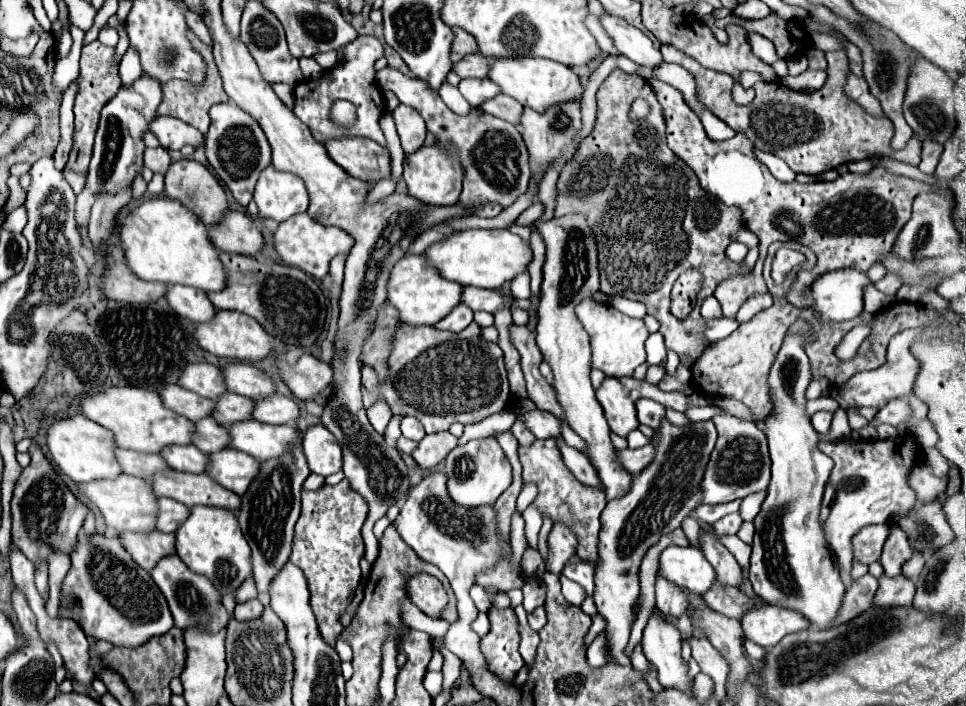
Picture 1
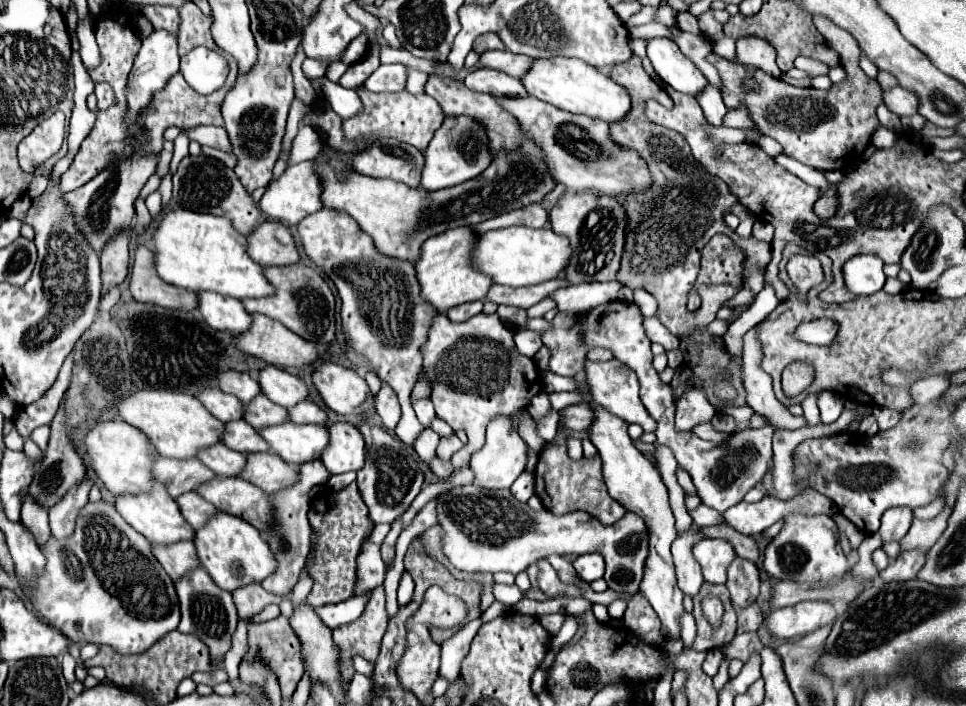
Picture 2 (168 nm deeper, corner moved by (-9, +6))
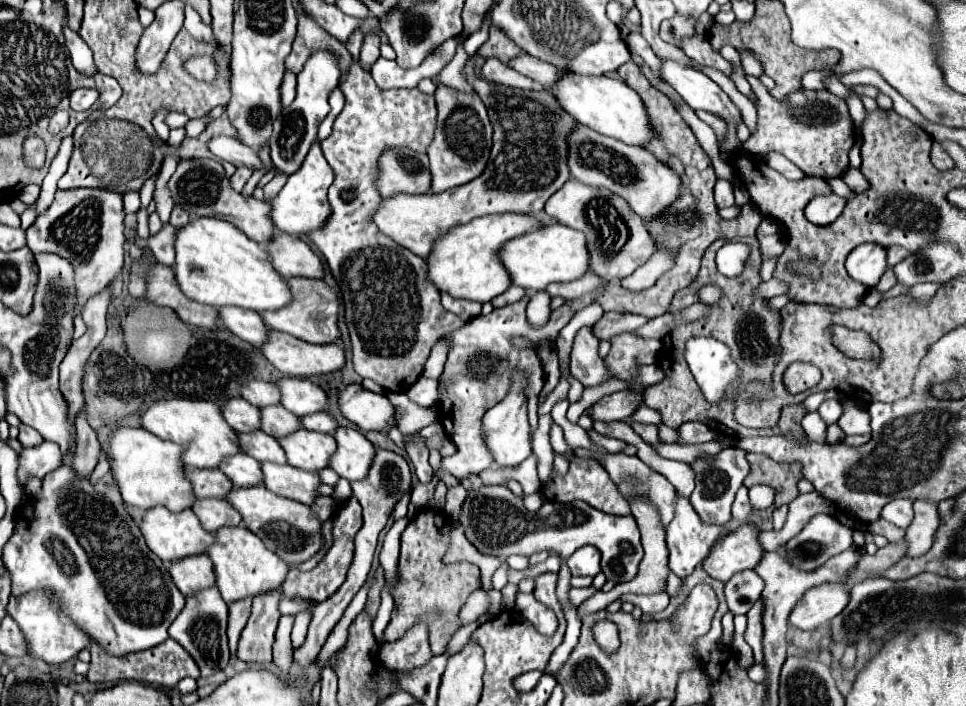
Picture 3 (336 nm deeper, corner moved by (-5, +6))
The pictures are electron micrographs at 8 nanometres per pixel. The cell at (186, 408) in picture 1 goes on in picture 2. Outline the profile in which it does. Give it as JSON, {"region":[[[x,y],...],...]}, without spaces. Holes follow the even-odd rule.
{"region":[[[211,388],[211,390],[203,390],[199,394],[195,394],[205,408],[219,418],[221,422],[231,422],[231,420],[241,420],[243,418],[243,402],[239,398],[235,398],[233,394],[225,394],[219,388]]]}

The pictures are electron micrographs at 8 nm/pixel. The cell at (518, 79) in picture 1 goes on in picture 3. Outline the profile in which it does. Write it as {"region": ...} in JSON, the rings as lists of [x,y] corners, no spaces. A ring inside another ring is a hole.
{"region":[[[563,72],[553,86],[545,86],[549,94],[561,104],[561,108],[571,114],[577,122],[605,134],[617,138],[631,146],[643,146],[649,138],[653,138],[649,118],[645,114],[643,102],[635,90],[631,90],[623,80],[615,80],[609,76],[585,76],[575,72]]]}

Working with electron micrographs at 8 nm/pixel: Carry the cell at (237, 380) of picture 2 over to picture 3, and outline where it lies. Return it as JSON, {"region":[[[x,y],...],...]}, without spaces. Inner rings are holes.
{"region":[[[249,380],[239,386],[241,398],[251,402],[253,406],[269,406],[269,404],[279,404],[279,394],[277,386],[273,382],[263,382],[263,380]]]}

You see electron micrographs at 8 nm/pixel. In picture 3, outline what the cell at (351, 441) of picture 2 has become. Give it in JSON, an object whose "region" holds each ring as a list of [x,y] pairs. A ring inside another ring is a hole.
{"region":[[[339,426],[333,438],[337,440],[337,450],[329,460],[329,468],[351,482],[365,478],[373,460],[373,444],[357,428]]]}

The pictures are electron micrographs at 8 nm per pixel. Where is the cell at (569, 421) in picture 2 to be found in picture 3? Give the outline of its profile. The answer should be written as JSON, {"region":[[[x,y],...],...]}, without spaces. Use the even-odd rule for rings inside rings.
{"region":[[[629,390],[615,392],[609,396],[603,396],[599,402],[595,402],[589,408],[589,416],[599,422],[615,422],[625,420],[633,410],[639,406],[639,398],[635,394],[629,394]]]}

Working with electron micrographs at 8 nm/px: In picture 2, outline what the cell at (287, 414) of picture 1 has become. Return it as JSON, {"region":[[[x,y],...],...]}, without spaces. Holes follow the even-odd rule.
{"region":[[[309,400],[289,408],[289,416],[291,416],[291,422],[297,422],[297,424],[325,424],[327,422],[325,410],[321,410],[317,404]]]}

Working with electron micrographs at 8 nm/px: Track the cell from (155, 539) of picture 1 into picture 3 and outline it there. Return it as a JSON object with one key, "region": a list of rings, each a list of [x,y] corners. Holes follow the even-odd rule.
{"region":[[[195,554],[167,564],[167,570],[183,596],[213,586],[213,562],[207,554]]]}

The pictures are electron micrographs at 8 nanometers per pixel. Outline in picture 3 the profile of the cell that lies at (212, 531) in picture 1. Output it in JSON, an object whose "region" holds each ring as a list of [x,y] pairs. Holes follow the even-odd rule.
{"region":[[[223,526],[221,530],[213,532],[213,536],[215,542],[207,546],[207,556],[211,558],[215,568],[215,586],[219,588],[227,604],[247,596],[269,592],[283,584],[289,566],[277,554],[267,550],[251,530],[247,530],[245,526]]]}

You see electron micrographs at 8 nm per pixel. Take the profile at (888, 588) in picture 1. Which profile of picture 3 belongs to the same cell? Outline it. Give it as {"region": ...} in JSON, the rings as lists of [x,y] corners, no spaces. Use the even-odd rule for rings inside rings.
{"region":[[[913,502],[913,522],[907,528],[907,558],[917,558],[923,556],[931,544],[933,544],[933,536],[935,530],[939,526],[939,514],[937,514],[937,504],[935,502]]]}

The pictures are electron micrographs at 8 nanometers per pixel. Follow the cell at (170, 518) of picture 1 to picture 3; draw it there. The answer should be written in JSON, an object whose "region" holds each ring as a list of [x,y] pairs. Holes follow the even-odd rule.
{"region":[[[221,498],[195,500],[191,510],[197,514],[201,526],[207,532],[213,532],[221,526],[239,526],[241,524],[241,516],[237,514],[237,510],[233,510],[229,506],[229,502],[225,502]]]}

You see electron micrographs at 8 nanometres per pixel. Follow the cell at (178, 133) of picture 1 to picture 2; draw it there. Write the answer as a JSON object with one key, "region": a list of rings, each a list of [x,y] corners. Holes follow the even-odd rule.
{"region":[[[195,126],[187,130],[189,140],[197,140],[201,146],[211,146],[231,154],[231,142],[227,130],[221,126]]]}

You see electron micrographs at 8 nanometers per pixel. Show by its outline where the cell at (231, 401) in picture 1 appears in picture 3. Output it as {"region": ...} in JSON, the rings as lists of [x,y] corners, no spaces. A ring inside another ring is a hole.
{"region":[[[281,404],[261,408],[261,430],[273,438],[287,436],[299,428],[299,418]]]}

